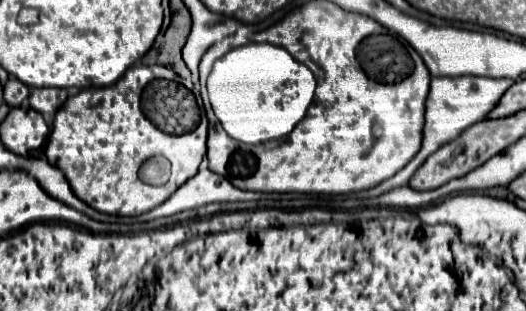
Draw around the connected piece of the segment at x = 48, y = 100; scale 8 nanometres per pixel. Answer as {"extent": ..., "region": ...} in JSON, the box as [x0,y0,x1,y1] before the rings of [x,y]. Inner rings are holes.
{"extent":[29,87,67,113],"region":[[[43,87],[43,89],[31,89],[29,95],[29,107],[39,113],[55,113],[65,101],[67,101],[67,89]]]}

